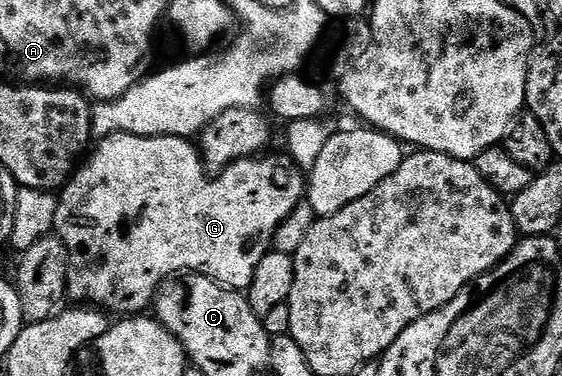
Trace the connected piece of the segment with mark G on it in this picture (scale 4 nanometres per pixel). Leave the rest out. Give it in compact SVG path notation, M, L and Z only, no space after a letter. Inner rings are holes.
M113 132L105 136L91 149L90 155L77 167L73 177L64 185L58 196L56 222L58 235L65 246L74 252L74 288L84 296L93 296L95 303L100 306L113 304L121 308L124 314L140 314L144 308L155 301L162 285L169 278L177 274L199 274L211 276L217 284L233 290L247 290L254 282L254 274L258 270L258 262L266 258L266 254L273 251L276 231L284 225L284 219L296 208L301 207L306 196L306 172L291 156L250 156L247 160L236 160L229 168L223 169L211 180L207 176L204 158L199 147L191 139L182 136L135 136L129 132Z

